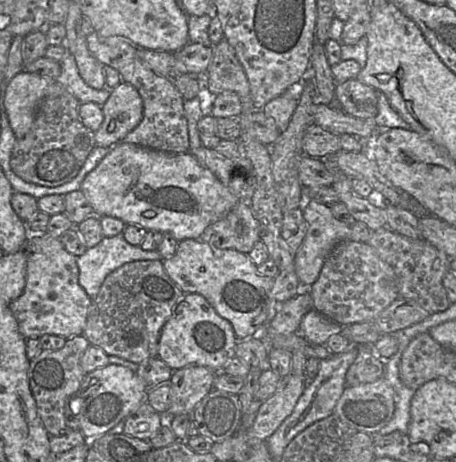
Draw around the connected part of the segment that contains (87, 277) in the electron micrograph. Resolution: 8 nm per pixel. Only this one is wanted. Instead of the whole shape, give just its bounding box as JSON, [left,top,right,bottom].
[76,233,161,300]

